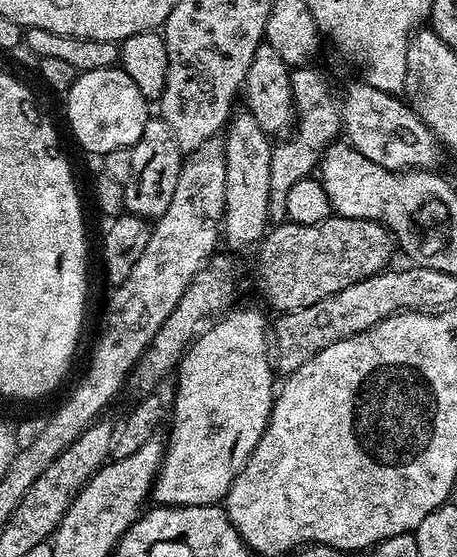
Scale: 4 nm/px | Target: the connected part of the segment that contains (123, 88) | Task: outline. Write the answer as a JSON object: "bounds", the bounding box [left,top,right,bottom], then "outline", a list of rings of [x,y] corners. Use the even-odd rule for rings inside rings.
{"bounds":[66,67,150,155],"outline":[[[119,67],[95,69],[85,73],[77,72],[74,87],[66,94],[68,101],[68,125],[72,128],[72,137],[88,153],[103,155],[119,149],[131,149],[142,139],[142,130],[146,128],[150,116],[150,102],[144,98],[142,91],[134,84],[134,79],[126,75]]]}

